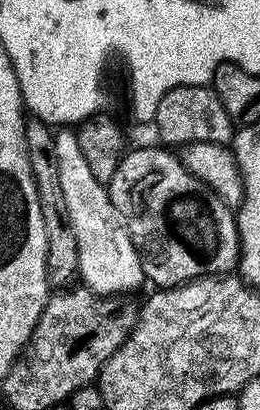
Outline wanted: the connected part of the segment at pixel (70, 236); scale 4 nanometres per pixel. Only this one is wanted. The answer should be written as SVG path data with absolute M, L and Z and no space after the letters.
M35 118L27 119L24 130L28 162L36 182L36 194L40 198L40 218L44 218L44 234L48 234L48 254L46 255L46 280L51 287L62 290L69 287L77 277L80 254L76 246L76 234L68 218L68 206L64 203L64 190L60 187L56 142L51 125Z

